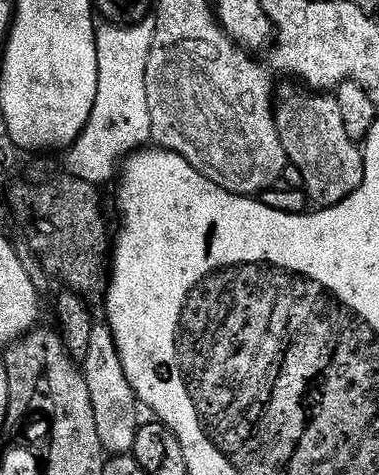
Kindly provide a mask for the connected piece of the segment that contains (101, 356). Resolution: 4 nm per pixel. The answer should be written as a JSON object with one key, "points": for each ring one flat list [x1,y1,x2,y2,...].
{"points":[[96,323,91,332,90,347,81,359,81,370,87,380,88,392,95,413,95,426,98,429,100,443,108,455,132,453,137,429,141,425,140,405,137,394,131,388,123,370,122,358,118,354,114,336,108,325]]}

